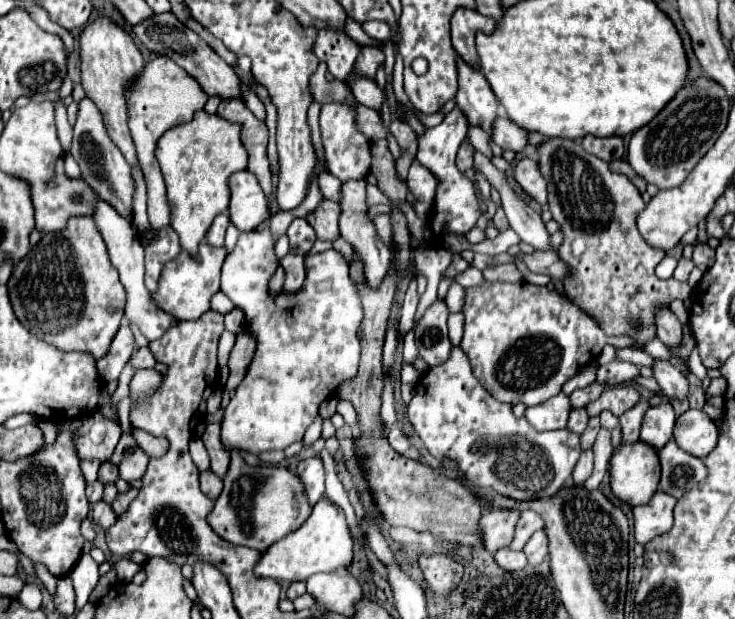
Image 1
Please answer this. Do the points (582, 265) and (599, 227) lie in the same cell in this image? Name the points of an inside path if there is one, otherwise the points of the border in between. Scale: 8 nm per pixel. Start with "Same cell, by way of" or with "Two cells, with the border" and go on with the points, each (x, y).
Same cell, by way of (594, 246)

